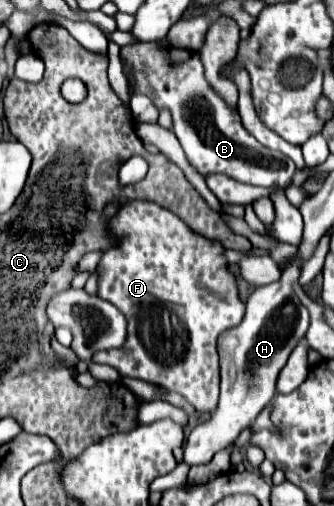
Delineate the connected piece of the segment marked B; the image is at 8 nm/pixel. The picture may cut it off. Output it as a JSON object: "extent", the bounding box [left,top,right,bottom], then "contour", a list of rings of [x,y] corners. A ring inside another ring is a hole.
{"extent":[120,42,296,188],"contour":[[[146,42],[124,46],[120,50],[124,64],[134,70],[134,94],[146,94],[158,110],[170,108],[174,118],[174,134],[180,140],[190,164],[202,174],[226,174],[238,182],[254,186],[288,188],[296,172],[296,164],[282,152],[270,152],[254,140],[234,112],[210,88],[198,52],[170,48],[164,42]]]}

